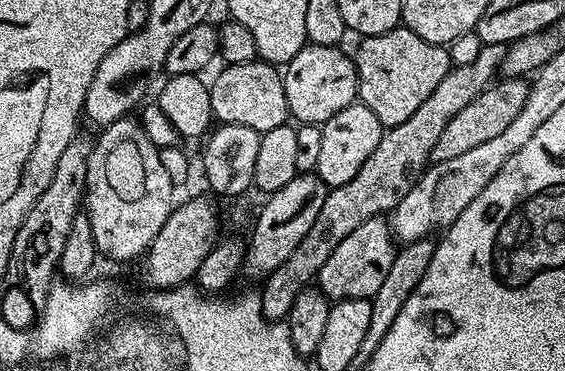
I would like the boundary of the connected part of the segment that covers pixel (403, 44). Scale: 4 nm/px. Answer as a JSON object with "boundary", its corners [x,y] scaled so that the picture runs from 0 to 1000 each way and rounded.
{"boundary":[[[715,73],[687,78],[683,89],[639,100],[628,162],[632,167],[632,256],[637,280],[664,299],[664,321],[678,342],[704,337],[727,321],[756,256],[784,224],[784,202],[798,183],[795,135],[786,121],[756,116],[735,84]]]}

